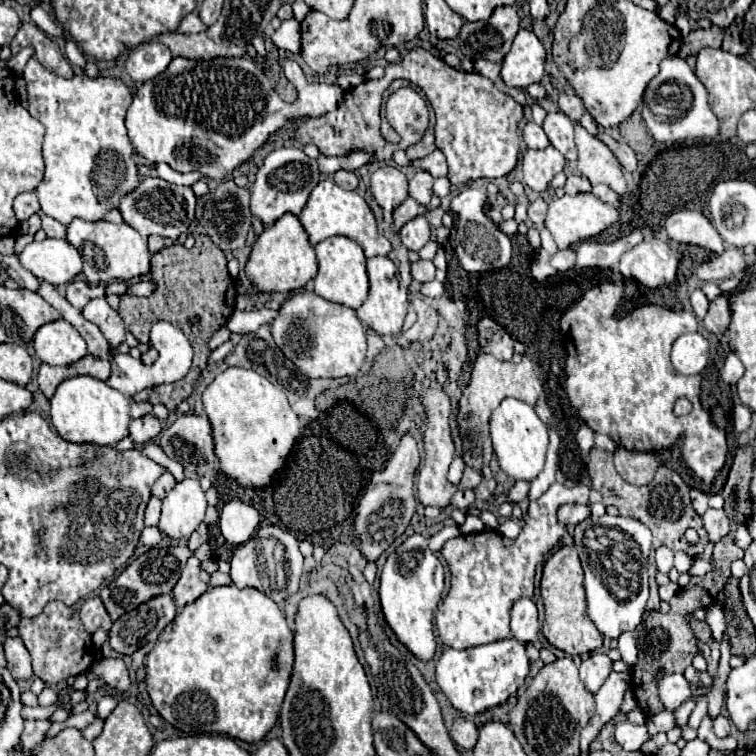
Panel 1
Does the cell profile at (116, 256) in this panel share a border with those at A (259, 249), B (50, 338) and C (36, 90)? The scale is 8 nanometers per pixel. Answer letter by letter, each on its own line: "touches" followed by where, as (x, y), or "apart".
A: apart
B: apart
C: touches (84, 220)

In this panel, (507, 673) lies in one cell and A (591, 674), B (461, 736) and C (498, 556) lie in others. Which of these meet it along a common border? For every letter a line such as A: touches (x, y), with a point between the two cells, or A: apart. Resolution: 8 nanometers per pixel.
A: apart
B: touches (465, 716)
C: touches (477, 645)

